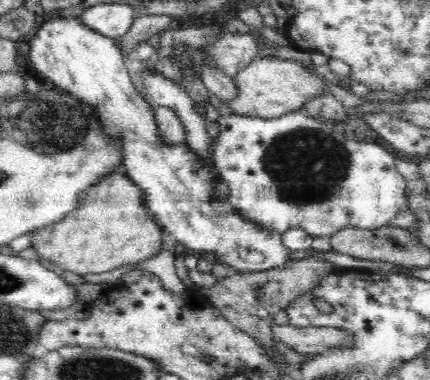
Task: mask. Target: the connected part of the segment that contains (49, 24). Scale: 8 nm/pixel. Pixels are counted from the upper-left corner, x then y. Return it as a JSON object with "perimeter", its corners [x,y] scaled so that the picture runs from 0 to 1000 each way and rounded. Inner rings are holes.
{"perimeter":[[[130,45],[93,66],[67,105],[67,150],[74,174],[112,211],[114,224],[167,245],[177,261],[209,274],[235,316],[237,347],[284,366],[284,432],[298,463],[333,500],[344,558],[381,595],[386,618],[402,637],[428,642],[456,671],[486,676],[530,697],[553,718],[616,713],[674,687],[674,666],[658,645],[656,616],[612,605],[598,589],[565,579],[533,537],[533,489],[509,468],[498,434],[449,403],[433,379],[386,379],[370,355],[363,284],[307,211],[309,184],[291,158],[265,103],[219,82],[184,45]]]}

